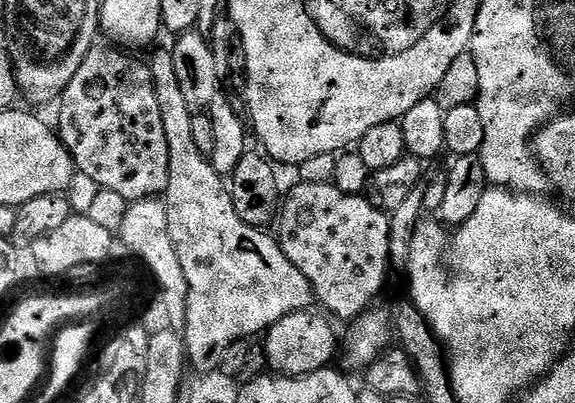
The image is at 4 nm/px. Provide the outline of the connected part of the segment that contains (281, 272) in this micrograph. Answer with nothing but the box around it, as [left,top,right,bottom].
[150,51,314,374]

